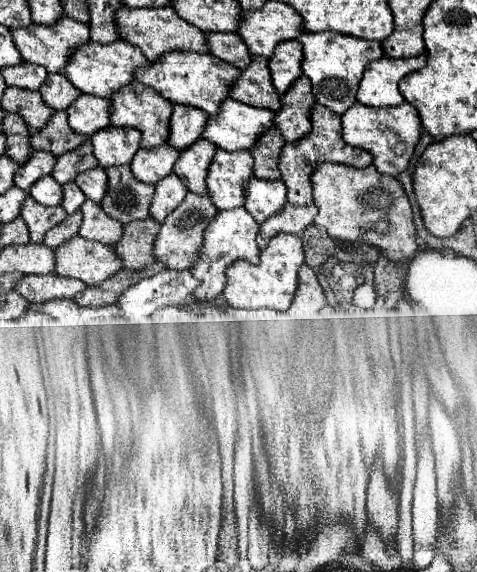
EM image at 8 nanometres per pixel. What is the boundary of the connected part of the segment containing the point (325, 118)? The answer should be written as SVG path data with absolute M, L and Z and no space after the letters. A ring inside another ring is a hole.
M314 104L310 108L310 122L312 122L310 134L296 140L296 142L286 142L284 152L280 152L280 174L282 174L282 182L286 184L290 204L304 206L304 204L312 202L310 174L322 162L342 162L342 164L350 164L354 168L364 168L364 166L372 164L372 156L368 152L344 144L344 140L340 136L340 116L338 114L330 112L324 106Z

